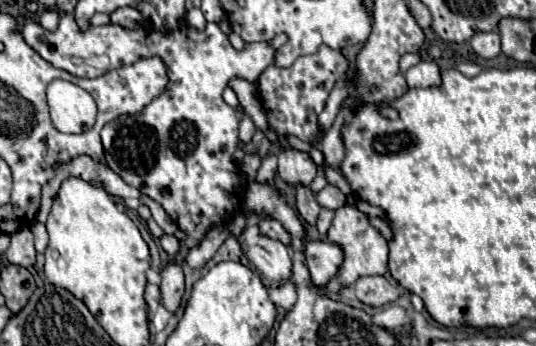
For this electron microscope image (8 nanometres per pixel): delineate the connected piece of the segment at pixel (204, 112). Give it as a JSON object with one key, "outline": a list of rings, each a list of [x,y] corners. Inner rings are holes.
{"outline":[[[62,16],[56,32],[28,22],[20,34],[48,64],[78,78],[100,76],[102,70],[94,68],[89,59],[102,54],[112,58],[112,68],[152,56],[158,56],[168,66],[166,90],[144,106],[136,116],[138,120],[124,120],[124,124],[114,120],[102,128],[100,136],[106,164],[126,184],[160,202],[186,234],[174,256],[176,264],[186,264],[188,250],[198,246],[212,226],[228,224],[244,206],[246,180],[240,176],[238,162],[234,160],[238,148],[238,112],[222,100],[222,92],[232,78],[258,80],[262,70],[272,64],[274,50],[284,45],[288,37],[281,33],[270,44],[246,43],[242,51],[237,51],[215,22],[207,23],[202,32],[184,26],[164,34],[144,28],[126,30],[116,24],[92,26],[88,32],[80,32],[72,16]]]}

